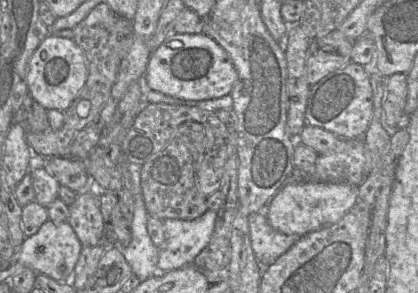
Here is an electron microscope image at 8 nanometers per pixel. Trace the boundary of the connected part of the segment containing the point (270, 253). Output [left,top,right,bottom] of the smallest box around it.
[248,211,302,274]

